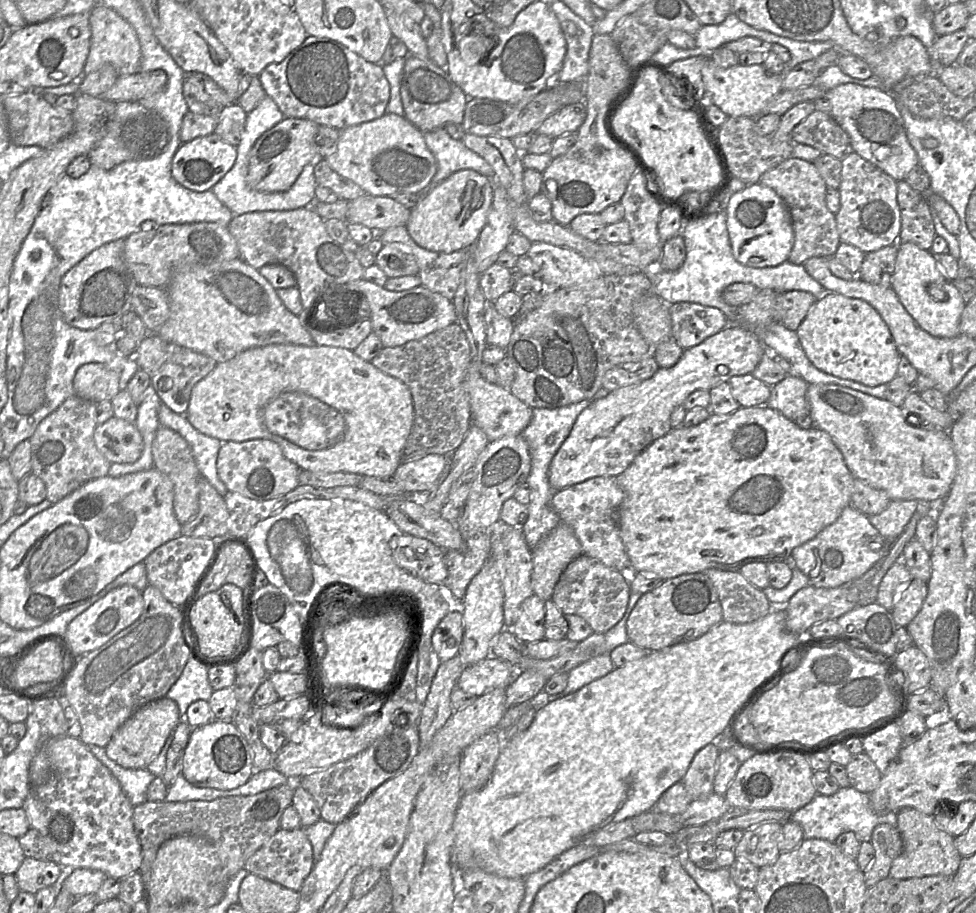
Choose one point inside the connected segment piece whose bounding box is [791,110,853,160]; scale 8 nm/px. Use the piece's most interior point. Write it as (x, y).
(819, 130)

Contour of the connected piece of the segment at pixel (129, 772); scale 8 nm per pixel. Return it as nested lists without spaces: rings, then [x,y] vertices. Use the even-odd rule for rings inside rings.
[[[94,744],[87,745],[87,748],[119,781],[120,786],[127,798],[129,796],[135,803],[147,800],[146,791],[148,785],[155,777],[152,773],[150,773],[150,771],[148,771],[147,768],[124,768],[106,755],[105,748]]]

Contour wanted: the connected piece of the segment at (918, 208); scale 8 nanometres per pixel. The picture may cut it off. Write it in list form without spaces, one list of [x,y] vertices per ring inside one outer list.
[[[902,180],[897,184],[897,202],[901,214],[898,243],[912,242],[921,249],[930,250],[937,233],[925,197]]]

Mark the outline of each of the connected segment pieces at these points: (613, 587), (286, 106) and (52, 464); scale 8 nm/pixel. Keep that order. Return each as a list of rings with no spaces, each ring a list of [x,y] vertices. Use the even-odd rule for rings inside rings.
[[[581,553],[562,572],[551,599],[564,615],[578,615],[590,625],[593,632],[604,634],[621,620],[626,611],[630,595],[629,575],[604,565],[596,558]]]
[[[308,36],[283,61],[268,65],[258,77],[266,95],[275,101],[285,117],[308,119],[318,125],[343,129],[385,114],[390,99],[390,84],[382,66],[365,60],[340,42]]]
[[[78,395],[67,398],[55,411],[45,417],[29,438],[32,471],[43,480],[46,499],[52,504],[60,501],[84,483],[108,475],[111,463],[97,449],[93,432],[96,404]]]

